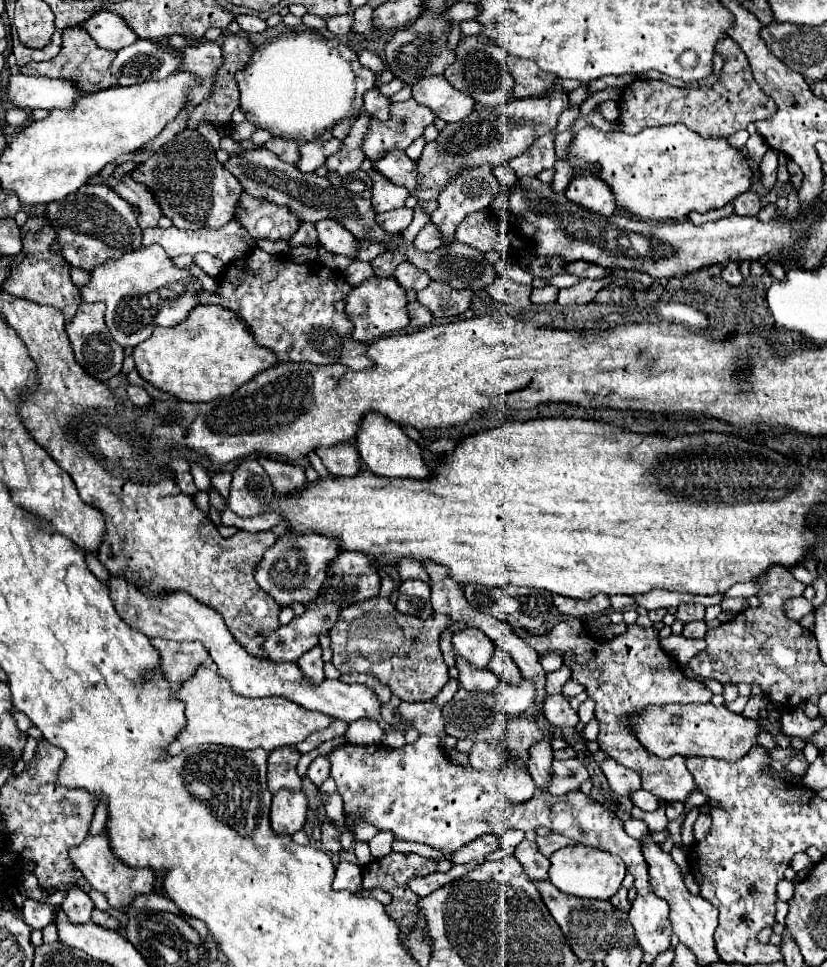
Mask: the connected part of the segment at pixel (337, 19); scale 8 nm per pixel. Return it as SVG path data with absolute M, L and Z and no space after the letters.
M347 13L347 15L335 15L335 17L327 17L325 19L325 23L327 23L327 31L333 35L333 37L345 37L345 35L349 35L349 31L351 31L351 15Z

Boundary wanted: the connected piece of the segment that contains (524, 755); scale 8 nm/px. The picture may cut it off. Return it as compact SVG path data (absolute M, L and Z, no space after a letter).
M525 717L509 719L509 733L507 733L507 749L519 757L519 761L529 763L529 749L533 743L543 741L543 733L535 721Z

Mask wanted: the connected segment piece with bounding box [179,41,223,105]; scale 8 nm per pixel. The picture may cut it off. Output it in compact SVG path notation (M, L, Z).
M201 43L197 47L179 49L185 53L185 61L179 71L191 71L195 75L203 77L203 83L195 87L189 95L189 105L199 105L203 99L211 97L211 89L215 83L215 71L219 71L219 65L223 65L223 53L217 43Z

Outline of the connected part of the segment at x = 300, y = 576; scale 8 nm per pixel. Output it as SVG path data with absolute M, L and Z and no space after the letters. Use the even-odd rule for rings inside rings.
M283 529L277 543L265 553L255 571L257 583L269 593L281 607L291 603L307 603L317 597L321 585L327 579L327 565L341 553L337 537L323 537L319 533L295 533Z

